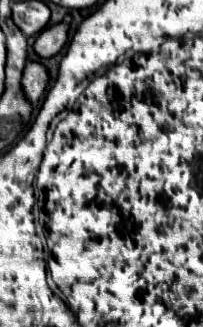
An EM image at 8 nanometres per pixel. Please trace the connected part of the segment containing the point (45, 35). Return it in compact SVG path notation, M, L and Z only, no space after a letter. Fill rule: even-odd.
M70 20L56 24L56 26L48 26L40 32L40 36L34 42L34 52L40 58L50 58L64 48L64 44L68 40L68 22Z

